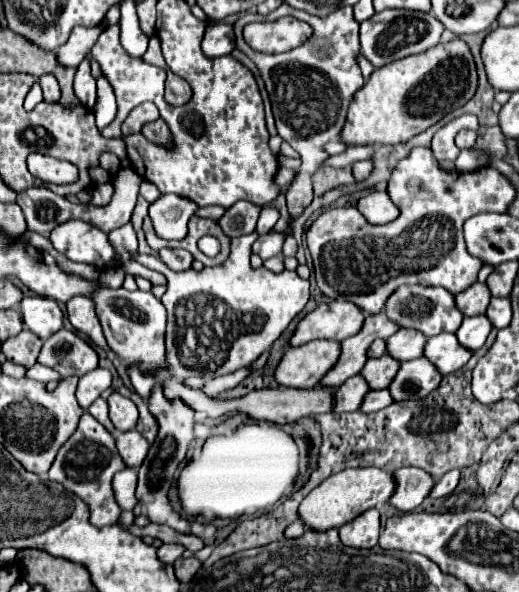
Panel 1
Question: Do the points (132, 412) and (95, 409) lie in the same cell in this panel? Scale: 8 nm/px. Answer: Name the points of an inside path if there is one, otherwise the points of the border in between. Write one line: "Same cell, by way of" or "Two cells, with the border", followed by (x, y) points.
Two cells, with the border (107, 400), (107, 404), (109, 407), (109, 418), (117, 430)

